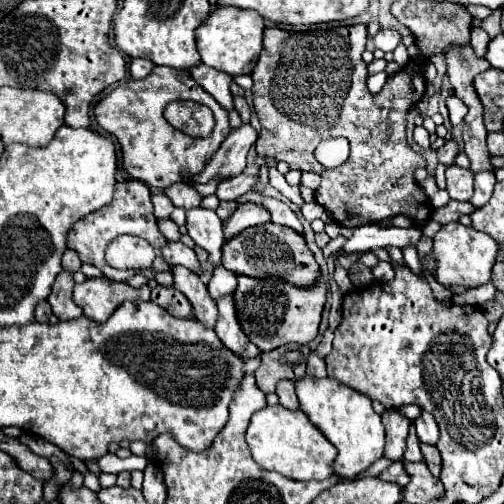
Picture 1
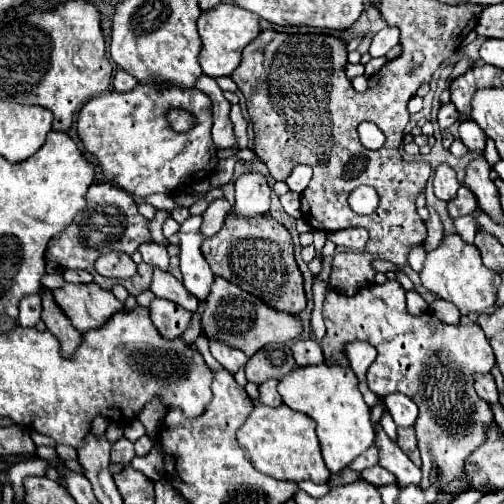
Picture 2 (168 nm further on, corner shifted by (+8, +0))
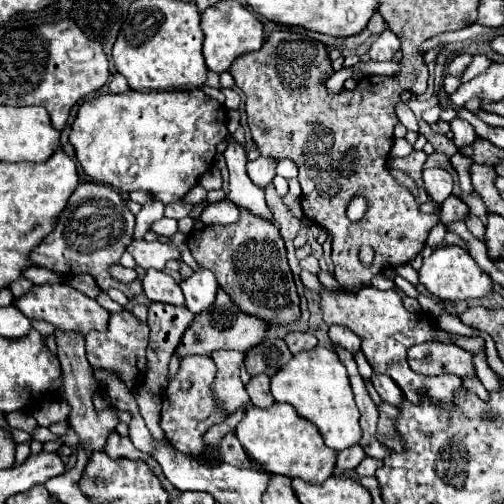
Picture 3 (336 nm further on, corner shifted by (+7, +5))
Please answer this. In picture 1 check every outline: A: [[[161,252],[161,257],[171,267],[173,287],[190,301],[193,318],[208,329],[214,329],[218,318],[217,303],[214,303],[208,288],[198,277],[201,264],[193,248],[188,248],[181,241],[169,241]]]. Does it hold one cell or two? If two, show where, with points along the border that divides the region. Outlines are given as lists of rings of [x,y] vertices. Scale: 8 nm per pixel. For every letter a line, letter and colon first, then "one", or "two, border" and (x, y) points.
A: two, border (170, 266), (183, 265), (198, 273)

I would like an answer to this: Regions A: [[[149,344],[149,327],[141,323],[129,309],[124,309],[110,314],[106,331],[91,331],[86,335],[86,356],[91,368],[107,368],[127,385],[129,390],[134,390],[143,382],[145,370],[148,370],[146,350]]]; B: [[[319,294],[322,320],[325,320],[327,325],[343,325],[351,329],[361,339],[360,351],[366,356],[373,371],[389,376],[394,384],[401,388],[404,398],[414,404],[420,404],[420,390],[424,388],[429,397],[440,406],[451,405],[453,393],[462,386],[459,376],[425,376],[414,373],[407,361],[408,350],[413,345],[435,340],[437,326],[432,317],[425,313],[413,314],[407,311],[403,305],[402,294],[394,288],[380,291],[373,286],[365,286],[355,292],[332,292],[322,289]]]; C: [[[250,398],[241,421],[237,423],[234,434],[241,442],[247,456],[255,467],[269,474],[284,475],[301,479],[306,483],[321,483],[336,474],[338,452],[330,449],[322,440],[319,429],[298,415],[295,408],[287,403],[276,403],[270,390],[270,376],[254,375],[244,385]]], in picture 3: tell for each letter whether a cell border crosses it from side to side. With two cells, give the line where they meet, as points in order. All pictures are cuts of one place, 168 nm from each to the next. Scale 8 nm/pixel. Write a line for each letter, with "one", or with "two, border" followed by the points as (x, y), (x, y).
A: one
B: one
C: two, border (275, 401), (266, 407), (250, 404)

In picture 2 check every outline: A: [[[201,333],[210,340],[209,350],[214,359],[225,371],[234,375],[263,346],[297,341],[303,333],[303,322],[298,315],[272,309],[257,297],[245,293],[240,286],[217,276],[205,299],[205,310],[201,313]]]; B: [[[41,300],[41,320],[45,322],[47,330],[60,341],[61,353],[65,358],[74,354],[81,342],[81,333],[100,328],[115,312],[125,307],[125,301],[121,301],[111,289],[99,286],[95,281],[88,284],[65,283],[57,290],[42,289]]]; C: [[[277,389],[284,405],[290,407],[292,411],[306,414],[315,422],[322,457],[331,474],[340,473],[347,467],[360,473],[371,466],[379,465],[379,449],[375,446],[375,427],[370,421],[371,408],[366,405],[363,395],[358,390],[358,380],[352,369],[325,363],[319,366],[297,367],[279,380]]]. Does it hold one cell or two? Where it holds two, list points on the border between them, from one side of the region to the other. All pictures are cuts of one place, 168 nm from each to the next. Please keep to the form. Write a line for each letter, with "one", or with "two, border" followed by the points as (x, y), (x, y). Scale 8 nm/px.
A: two, border (210, 340), (218, 340), (236, 347), (248, 357)
B: two, border (53, 290), (52, 296), (56, 303), (80, 333)
C: two, border (374, 445), (361, 453), (349, 466)

